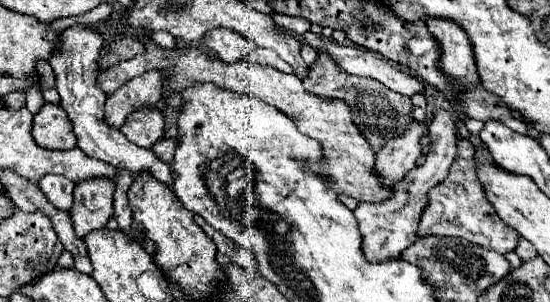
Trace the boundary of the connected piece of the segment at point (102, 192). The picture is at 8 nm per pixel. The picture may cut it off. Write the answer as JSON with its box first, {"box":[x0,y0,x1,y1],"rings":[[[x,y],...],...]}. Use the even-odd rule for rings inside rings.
{"box":[71,179,113,239],"rings":[[[87,179],[85,183],[75,185],[71,219],[79,239],[83,239],[89,231],[101,229],[107,225],[113,215],[113,179]]]}

